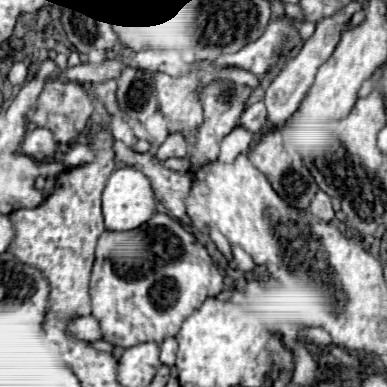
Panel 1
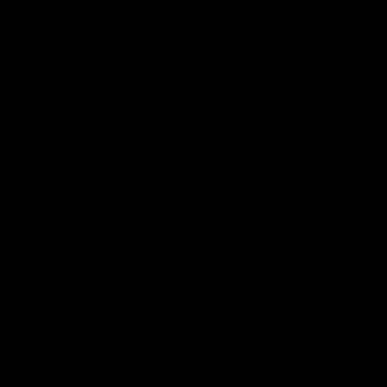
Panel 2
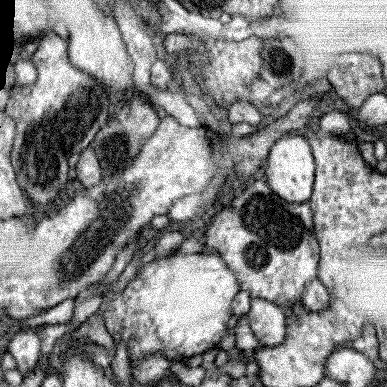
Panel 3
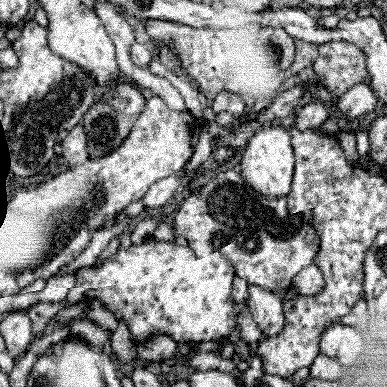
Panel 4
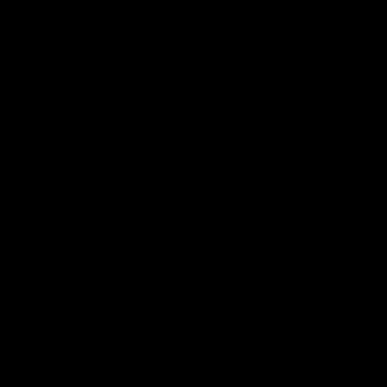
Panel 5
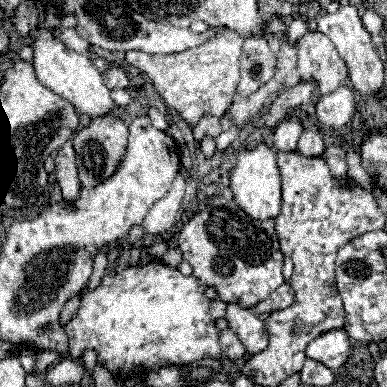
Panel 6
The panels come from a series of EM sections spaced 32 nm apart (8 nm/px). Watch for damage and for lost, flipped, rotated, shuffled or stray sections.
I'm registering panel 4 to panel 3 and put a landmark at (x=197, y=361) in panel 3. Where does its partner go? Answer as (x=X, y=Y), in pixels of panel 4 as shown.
(x=206, y=347)

